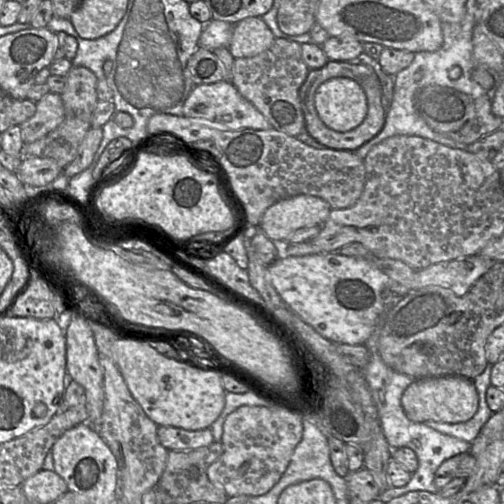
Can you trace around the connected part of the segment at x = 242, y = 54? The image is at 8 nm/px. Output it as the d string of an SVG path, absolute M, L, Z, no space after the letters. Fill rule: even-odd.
M248 17L234 24L227 49L235 59L253 57L268 49L274 39L262 18Z

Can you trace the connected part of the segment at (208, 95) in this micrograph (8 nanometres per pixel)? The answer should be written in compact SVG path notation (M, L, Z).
M230 81L195 86L183 105L182 115L222 131L272 129L267 119L239 93Z

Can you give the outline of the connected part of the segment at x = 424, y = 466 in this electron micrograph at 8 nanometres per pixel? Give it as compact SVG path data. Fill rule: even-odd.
M390 310L382 311L378 317L372 334L364 344L369 351L369 362L362 369L362 373L371 392L375 406L376 401L378 402L379 410L382 414L381 428L386 433L386 441L388 445L392 448L408 447L412 449L418 458L418 469L412 473L412 477L407 485L403 487L392 487L382 491L378 500L383 503L411 491L437 493L438 489L434 485L434 477L438 467L443 463L443 461L459 454L469 453L471 449L471 443L438 432L424 423L411 421L405 415L401 405L401 397L405 389L416 379L391 369L383 362L378 352L378 338L389 311Z

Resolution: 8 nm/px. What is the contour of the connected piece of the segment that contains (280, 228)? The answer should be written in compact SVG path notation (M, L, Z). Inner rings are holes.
M297 195L272 204L264 212L259 228L274 242L285 240L297 229L323 225L331 211L323 199Z

